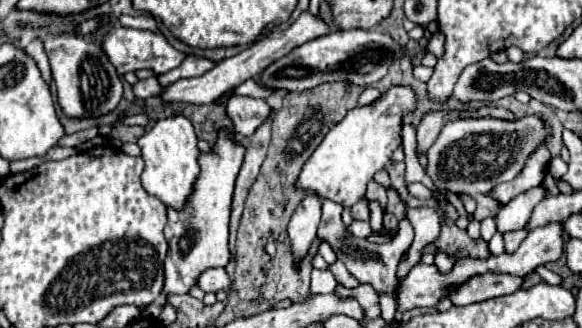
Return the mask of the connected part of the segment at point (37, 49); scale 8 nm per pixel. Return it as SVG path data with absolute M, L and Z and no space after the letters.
M41 38L31 40L31 42L27 44L25 52L37 62L43 78L45 78L47 82L51 82L51 70L49 70L49 60L47 60L47 54L45 54L45 48L43 48L43 40L41 40Z

